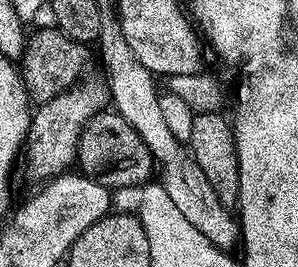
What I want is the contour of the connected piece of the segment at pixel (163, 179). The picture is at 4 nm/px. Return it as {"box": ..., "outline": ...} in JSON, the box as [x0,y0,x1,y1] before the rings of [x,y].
{"box":[96,16,240,251],"outline":[[[112,16],[105,17],[100,27],[99,38],[96,43],[100,48],[100,58],[108,74],[108,84],[112,96],[111,104],[119,115],[134,127],[135,133],[146,143],[150,150],[152,161],[156,165],[158,182],[172,199],[174,206],[181,211],[181,215],[188,219],[190,225],[198,227],[202,234],[209,238],[220,251],[231,251],[232,246],[239,241],[240,228],[237,217],[218,201],[214,188],[202,173],[202,168],[191,156],[187,145],[174,137],[165,118],[159,109],[160,90],[156,88],[155,75],[146,70],[138,56],[131,50],[121,32],[119,21]]]}

